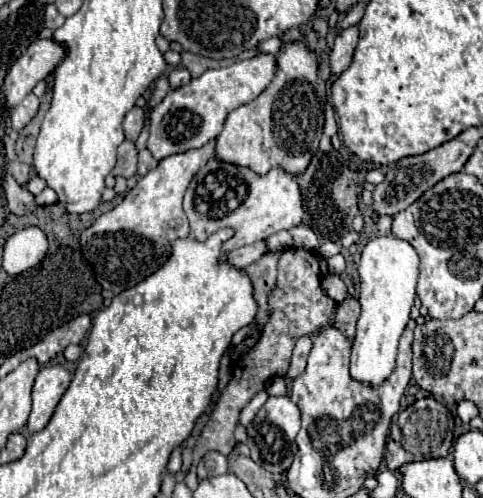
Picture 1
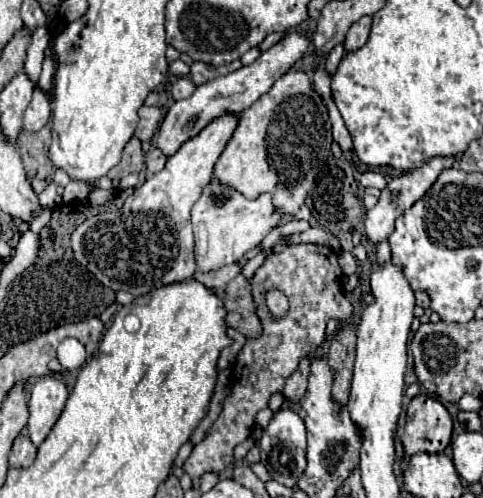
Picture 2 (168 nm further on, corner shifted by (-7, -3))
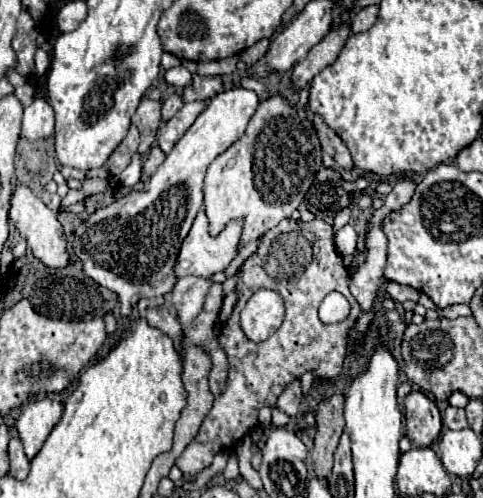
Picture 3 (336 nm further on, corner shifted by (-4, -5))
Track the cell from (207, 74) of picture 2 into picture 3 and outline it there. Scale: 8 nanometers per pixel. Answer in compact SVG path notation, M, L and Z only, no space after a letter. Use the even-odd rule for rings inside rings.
M192 75L192 83L184 87L184 101L196 101L196 99L206 99L212 97L216 93L220 93L224 89L222 85L222 77L220 75L212 75L212 77L202 77L202 75Z

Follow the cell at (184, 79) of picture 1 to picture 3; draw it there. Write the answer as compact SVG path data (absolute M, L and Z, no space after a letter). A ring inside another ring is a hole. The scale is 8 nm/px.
M172 93L168 99L162 101L162 119L168 121L170 117L174 117L176 111L178 111L182 105L184 105L182 95L180 95L180 93Z

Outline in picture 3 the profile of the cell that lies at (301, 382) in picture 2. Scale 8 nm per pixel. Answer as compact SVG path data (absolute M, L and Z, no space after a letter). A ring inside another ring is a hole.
M296 379L296 381L292 381L290 385L286 385L286 387L284 387L282 395L278 397L276 407L278 407L280 411L284 411L286 415L296 417L296 415L300 413L302 397L304 397L304 395L302 395L302 383Z

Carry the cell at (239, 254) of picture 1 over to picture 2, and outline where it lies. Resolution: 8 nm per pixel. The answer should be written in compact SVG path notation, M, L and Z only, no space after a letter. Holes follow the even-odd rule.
M233 263L233 265L225 265L217 271L211 271L211 273L203 273L203 275L197 271L193 275L193 279L203 281L203 285L207 285L207 289L215 289L215 293L223 293L225 285L239 273L241 273L241 267L237 263Z

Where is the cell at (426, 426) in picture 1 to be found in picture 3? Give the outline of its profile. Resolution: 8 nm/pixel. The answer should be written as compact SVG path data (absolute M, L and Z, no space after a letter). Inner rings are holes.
M412 391L404 399L406 437L416 447L430 447L442 431L442 417L432 399L420 391Z

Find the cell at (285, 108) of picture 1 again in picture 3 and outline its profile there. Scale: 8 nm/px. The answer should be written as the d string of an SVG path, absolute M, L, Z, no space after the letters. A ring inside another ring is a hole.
M280 95L260 101L246 133L208 167L204 181L204 211L212 235L220 233L234 217L244 217L240 245L264 235L298 209L320 169L322 147L316 127L304 111L296 111L294 105Z

